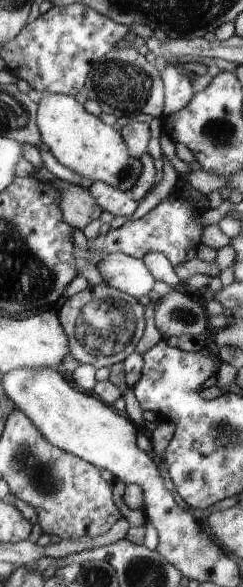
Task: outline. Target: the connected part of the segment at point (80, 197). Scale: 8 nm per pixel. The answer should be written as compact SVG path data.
M70 184L68 189L61 192L60 200L63 217L71 227L83 231L85 227L99 220L102 209L89 189L85 191L79 185Z

